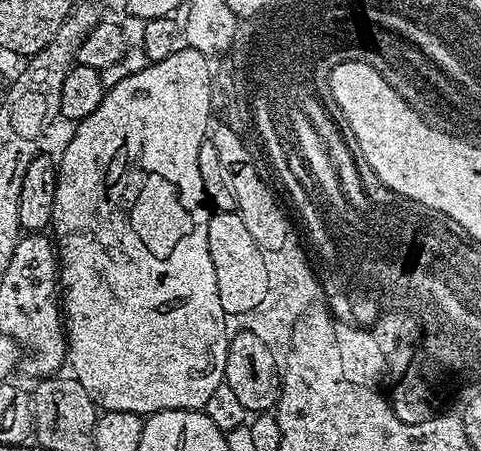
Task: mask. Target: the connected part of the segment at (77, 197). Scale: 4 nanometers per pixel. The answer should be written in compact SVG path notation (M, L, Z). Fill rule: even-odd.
M183 46L181 49L174 51L171 55L164 55L147 62L140 73L132 73L132 77L124 77L115 87L107 90L106 96L96 107L96 113L88 117L77 120L74 136L66 143L66 148L62 151L62 160L57 160L58 180L56 181L56 201L54 202L54 222L52 224L52 239L56 244L58 252L58 265L60 268L60 306L64 316L64 326L68 336L68 367L71 367L73 378L88 389L88 393L94 398L95 404L102 411L127 411L136 413L143 417L149 417L157 411L201 411L208 405L208 399L216 389L224 383L226 378L226 358L230 352L231 336L224 331L224 305L220 305L220 293L216 289L216 269L212 269L212 253L208 253L208 227L210 225L211 208L208 206L204 181L200 177L200 145L207 142L208 128L212 121L211 94L210 87L212 84L212 63L202 52L196 49Z

